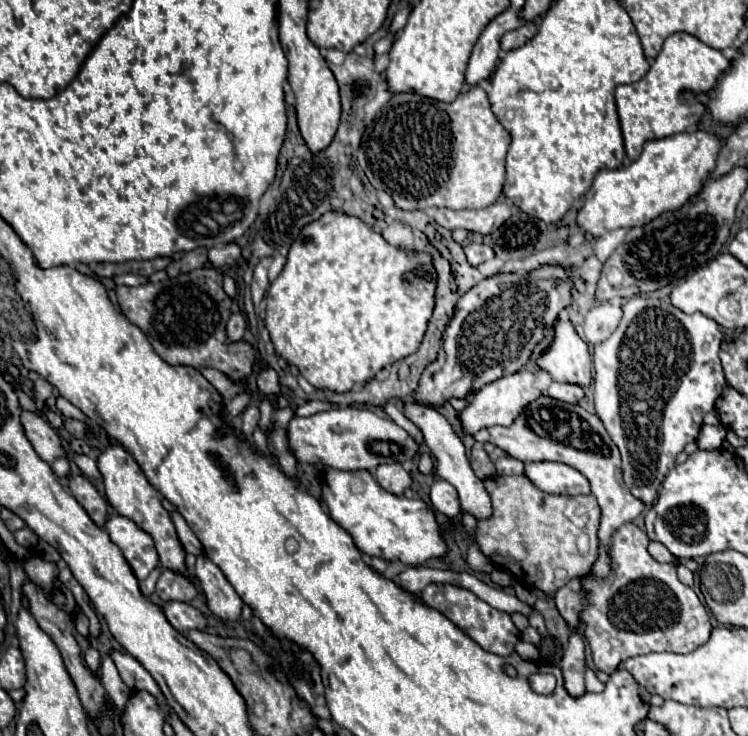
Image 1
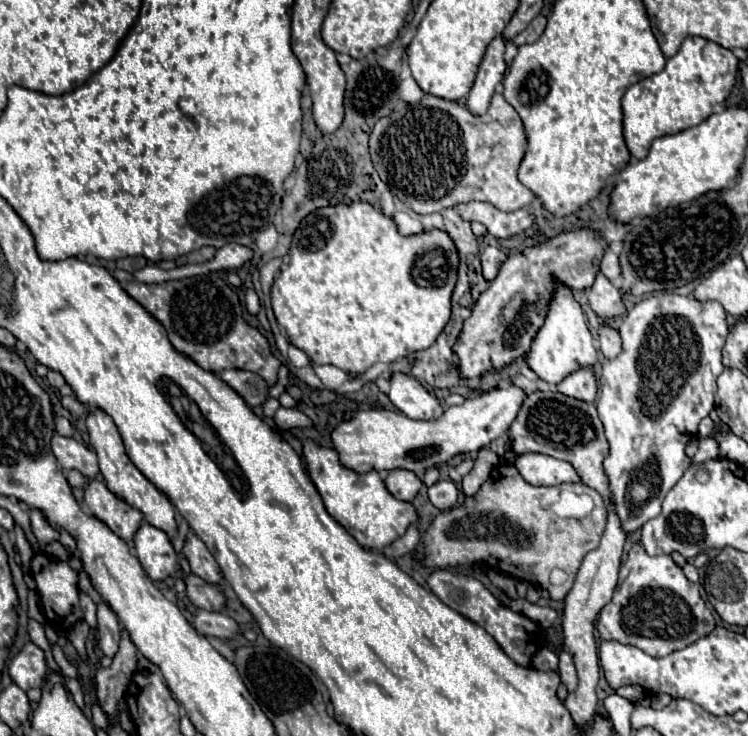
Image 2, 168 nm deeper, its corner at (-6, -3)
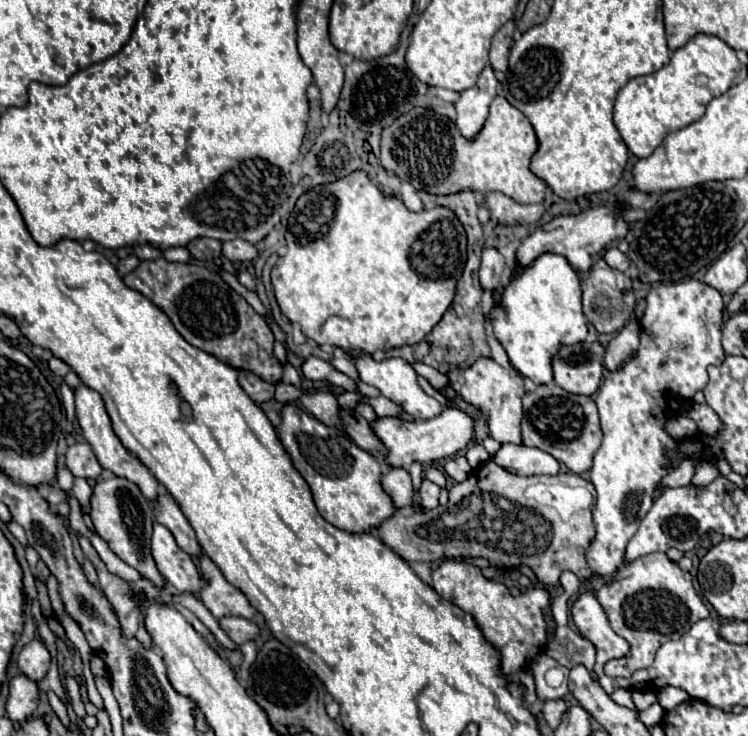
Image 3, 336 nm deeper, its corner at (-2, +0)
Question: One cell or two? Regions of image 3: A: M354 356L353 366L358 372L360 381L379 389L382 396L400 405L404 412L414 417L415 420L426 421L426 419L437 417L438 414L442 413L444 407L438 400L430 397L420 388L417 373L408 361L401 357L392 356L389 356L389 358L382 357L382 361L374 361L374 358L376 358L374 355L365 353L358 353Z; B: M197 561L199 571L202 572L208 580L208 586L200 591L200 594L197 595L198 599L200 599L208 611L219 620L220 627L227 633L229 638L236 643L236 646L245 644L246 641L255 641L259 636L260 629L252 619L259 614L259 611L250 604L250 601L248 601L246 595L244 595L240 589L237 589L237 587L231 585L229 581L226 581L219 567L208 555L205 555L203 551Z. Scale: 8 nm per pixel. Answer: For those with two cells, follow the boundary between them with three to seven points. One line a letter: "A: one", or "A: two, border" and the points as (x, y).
A: one
B: two, border (218, 619), (223, 616), (234, 615), (251, 620)

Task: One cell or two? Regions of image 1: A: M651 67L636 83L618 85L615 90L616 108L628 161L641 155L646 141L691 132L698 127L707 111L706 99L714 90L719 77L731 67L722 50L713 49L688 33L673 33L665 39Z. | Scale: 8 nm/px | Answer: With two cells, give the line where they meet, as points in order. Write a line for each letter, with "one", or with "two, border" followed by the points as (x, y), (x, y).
A: one

